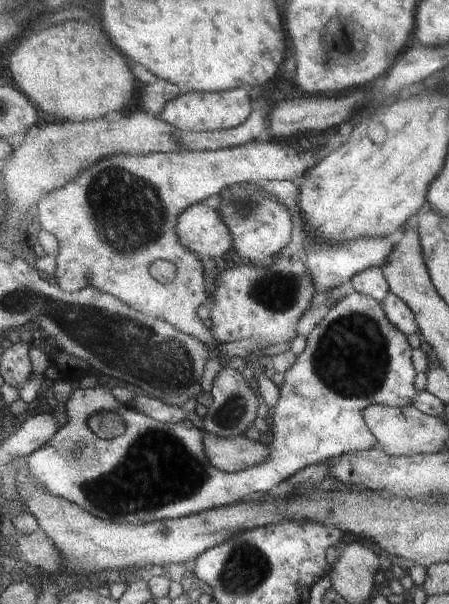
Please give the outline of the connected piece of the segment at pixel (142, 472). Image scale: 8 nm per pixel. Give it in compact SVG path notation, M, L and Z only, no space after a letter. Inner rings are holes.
M357 292L346 296L313 329L312 334L307 336L305 350L298 356L293 368L284 375L281 398L270 413L272 424L269 430L273 434L270 455L260 465L238 473L223 472L205 456L204 431L197 429L189 419L180 423L162 423L130 403L119 402L109 389L97 386L72 391L65 409L68 421L48 445L27 457L31 470L51 494L66 498L100 519L132 525L177 520L209 509L231 506L245 499L267 497L273 488L308 466L341 460L343 455L379 446L365 420L364 410L376 404L408 407L419 393L416 387L418 372L413 366L413 348L407 336L389 320L382 303ZM103 411L118 412L122 416L123 436L102 439L91 430L88 420Z

